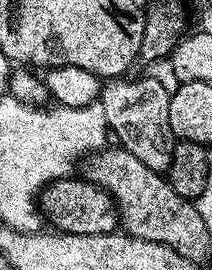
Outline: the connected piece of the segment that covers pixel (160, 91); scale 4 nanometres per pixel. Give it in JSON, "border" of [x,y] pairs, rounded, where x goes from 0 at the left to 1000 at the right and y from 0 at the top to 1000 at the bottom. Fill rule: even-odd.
{"border":[[[712,278],[656,293],[528,293],[505,304],[491,348],[462,370],[500,411],[500,456],[524,504],[557,519],[561,548],[613,559],[632,589],[689,604],[708,633],[788,644],[811,622],[811,563],[835,511],[811,500],[802,470],[802,367],[811,348],[797,319],[731,300]],[[571,311],[571,315],[566,315]]]}

